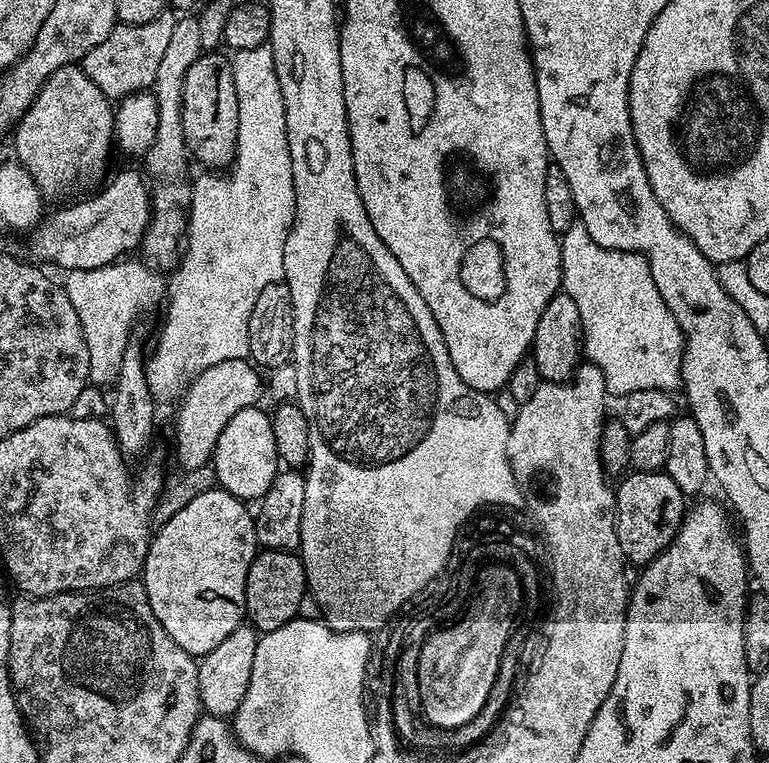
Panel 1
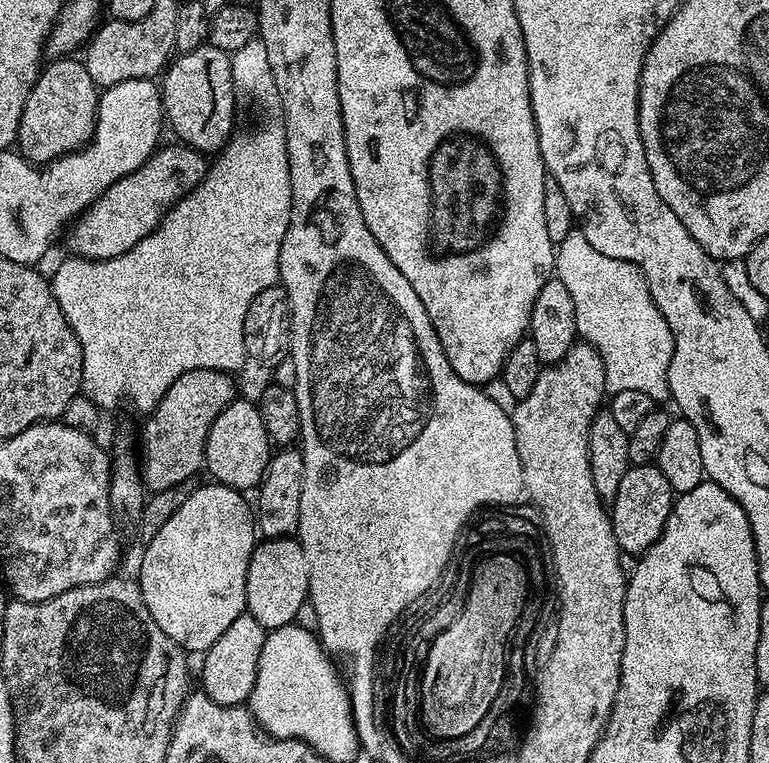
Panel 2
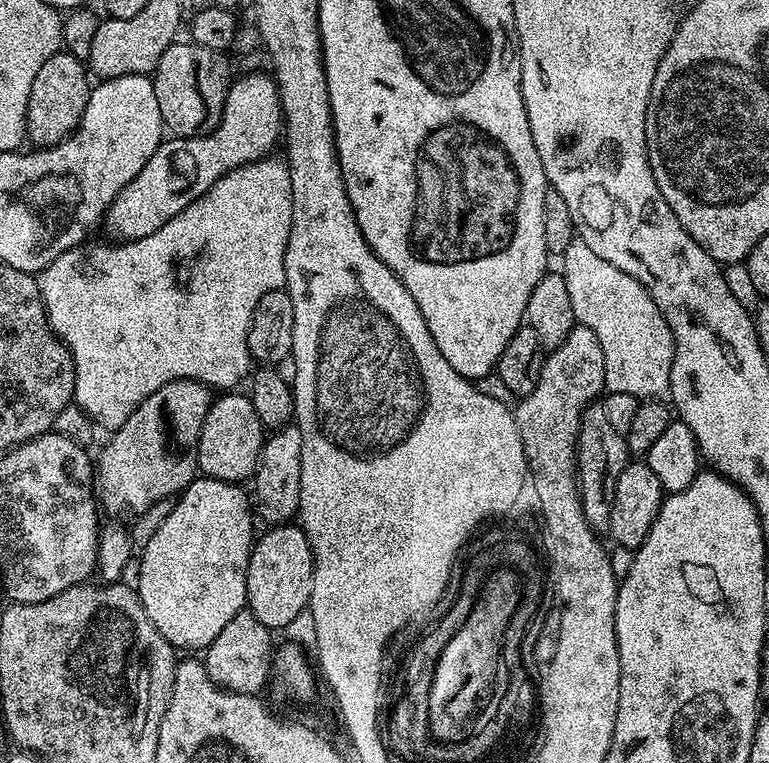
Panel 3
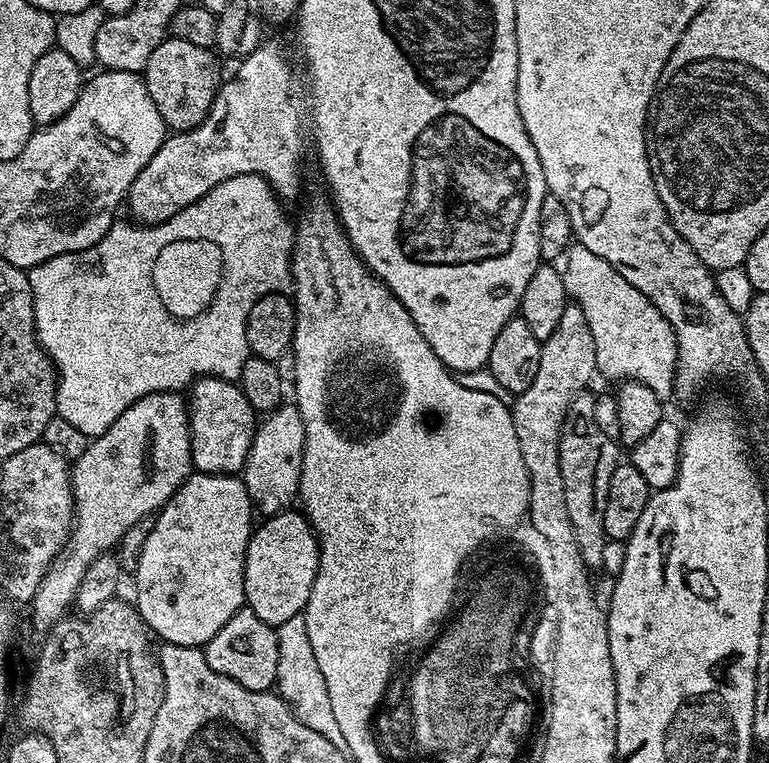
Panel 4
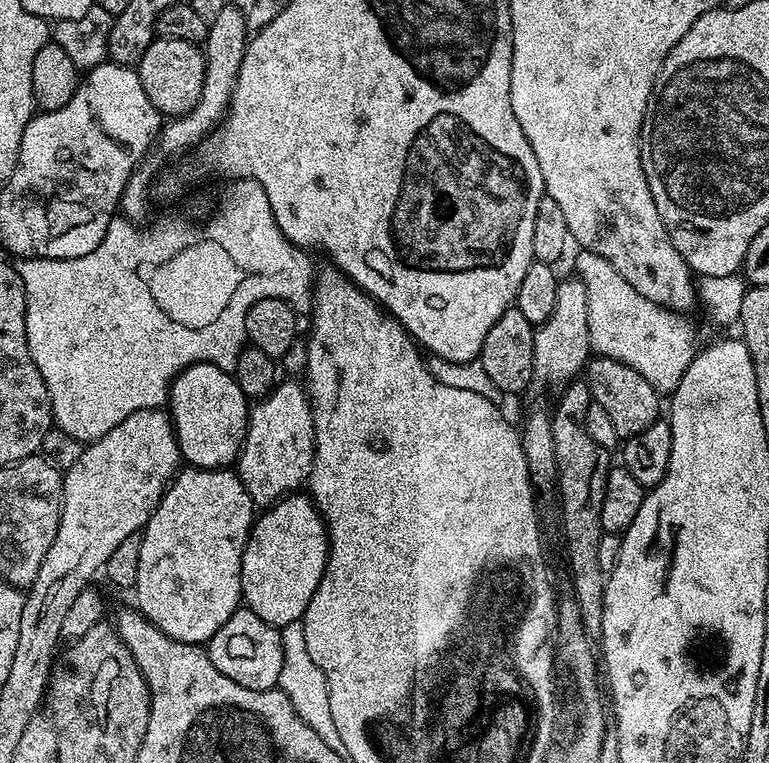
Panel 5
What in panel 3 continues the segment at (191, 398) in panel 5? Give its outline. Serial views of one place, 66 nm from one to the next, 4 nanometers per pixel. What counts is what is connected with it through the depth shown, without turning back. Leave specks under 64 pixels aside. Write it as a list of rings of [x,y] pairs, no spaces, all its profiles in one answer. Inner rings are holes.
[[[232,390],[227,394],[220,394],[213,399],[212,404],[208,407],[208,413],[204,416],[204,421],[202,422],[202,430],[200,431],[200,437],[198,438],[198,446],[196,447],[196,463],[198,465],[199,471],[203,473],[205,477],[211,478],[213,480],[227,480],[229,482],[244,482],[244,479],[255,477],[256,466],[260,463],[260,452],[264,449],[264,442],[266,439],[266,429],[261,424],[258,414],[255,413],[254,406],[251,404],[249,397],[242,394],[239,396],[239,391]]]

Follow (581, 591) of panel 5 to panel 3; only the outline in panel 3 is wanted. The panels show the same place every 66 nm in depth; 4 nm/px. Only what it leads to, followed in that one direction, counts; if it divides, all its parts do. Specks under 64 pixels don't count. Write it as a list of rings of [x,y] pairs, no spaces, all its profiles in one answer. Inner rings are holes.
[[[603,403],[588,404],[580,415],[580,429],[576,439],[576,484],[580,488],[580,501],[586,522],[593,530],[607,529],[616,479],[629,463],[630,453],[625,433],[619,432],[610,424]]]

